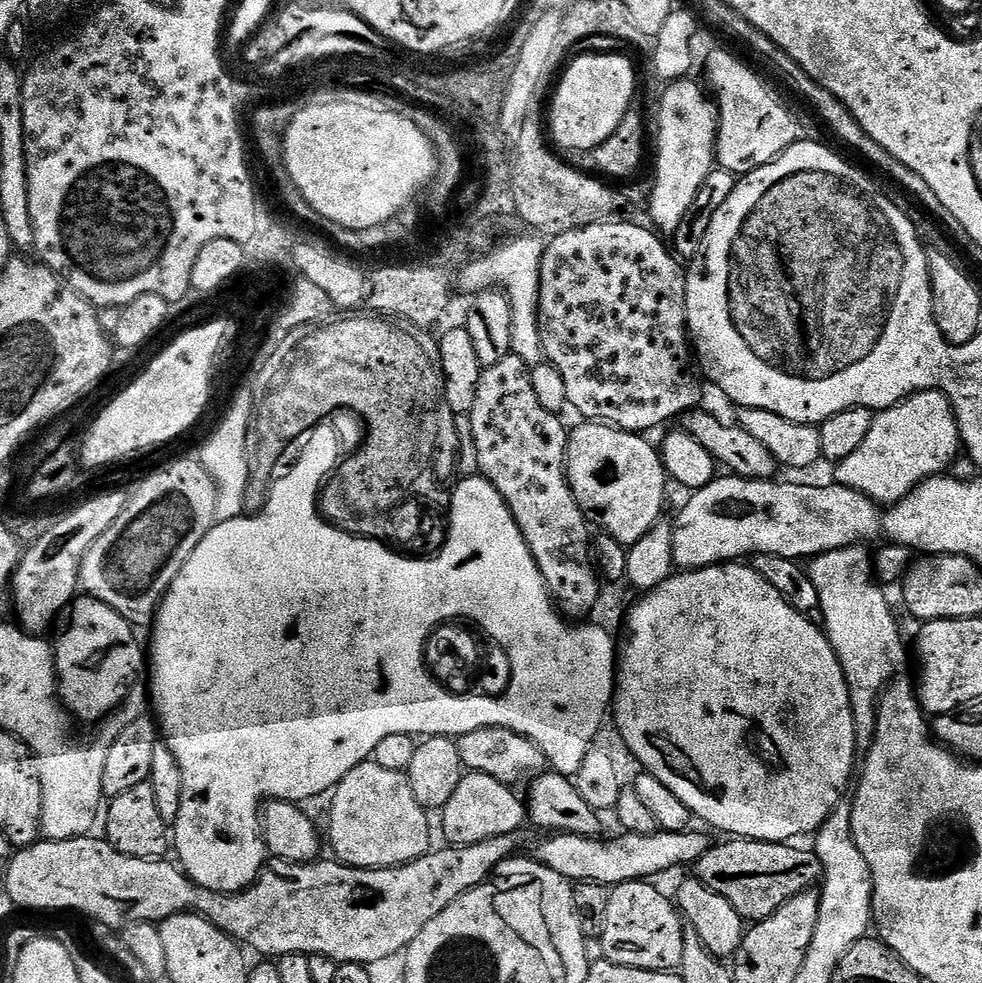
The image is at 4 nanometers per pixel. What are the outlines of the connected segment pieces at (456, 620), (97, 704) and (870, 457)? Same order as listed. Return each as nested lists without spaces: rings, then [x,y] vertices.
[[[456,612],[456,616],[440,616],[436,624],[428,624],[424,640],[420,640],[420,661],[428,668],[432,678],[439,680],[453,694],[475,693],[475,680],[487,668],[492,672],[500,668],[504,678],[512,674],[504,644],[500,644],[500,640],[496,640],[496,636],[492,636],[492,632],[476,620],[476,616],[464,616],[464,612]]]
[[[80,594],[66,609],[68,625],[54,640],[58,695],[63,707],[80,720],[100,720],[111,708],[119,709],[137,683],[136,671],[145,667],[146,652],[136,641],[133,625],[118,610]]]
[[[918,392],[915,396],[908,397],[893,408],[885,408],[873,419],[870,434],[866,434],[866,442],[850,454],[850,458],[839,461],[840,468],[834,476],[835,483],[844,484],[848,488],[858,490],[875,500],[881,506],[899,504],[924,480],[931,476],[947,473],[956,456],[956,451],[961,451],[960,427],[956,424],[956,416],[952,412],[952,403],[942,392]]]

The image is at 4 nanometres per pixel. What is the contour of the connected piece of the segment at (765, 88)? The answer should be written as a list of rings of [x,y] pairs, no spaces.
[[[728,52],[710,53],[708,84],[707,87],[714,93],[718,113],[716,164],[723,171],[750,173],[778,159],[791,144],[796,143],[796,120],[788,113],[787,106],[762,77],[754,69],[747,68],[738,57]]]

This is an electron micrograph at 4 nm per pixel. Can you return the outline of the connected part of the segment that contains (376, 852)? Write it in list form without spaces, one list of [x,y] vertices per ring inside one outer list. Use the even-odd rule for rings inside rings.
[[[371,758],[366,759],[336,783],[330,799],[332,805],[328,808],[326,840],[332,843],[331,855],[341,864],[348,864],[351,868],[397,868],[422,858],[433,847],[429,813],[420,805],[418,798],[414,798],[407,772],[385,770]]]

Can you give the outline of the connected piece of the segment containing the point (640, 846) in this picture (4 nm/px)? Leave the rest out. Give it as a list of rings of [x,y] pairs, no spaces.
[[[659,830],[651,832],[643,836],[642,834],[634,834],[633,832],[627,834],[620,834],[617,840],[604,840],[605,838],[597,838],[594,836],[579,836],[578,834],[570,834],[569,832],[557,832],[555,834],[549,835],[548,840],[544,840],[540,845],[537,846],[536,852],[534,852],[534,859],[540,864],[544,864],[550,870],[554,870],[554,874],[562,874],[562,878],[566,878],[573,885],[580,883],[592,883],[601,884],[603,886],[615,886],[618,884],[625,884],[631,880],[643,880],[647,881],[649,878],[656,878],[652,876],[660,876],[663,872],[668,872],[671,868],[680,868],[683,864],[688,864],[688,866],[695,865],[696,861],[701,860],[705,854],[707,854],[710,847],[710,840],[707,840],[702,833],[696,832],[697,830],[689,830],[687,832],[661,832]]]

